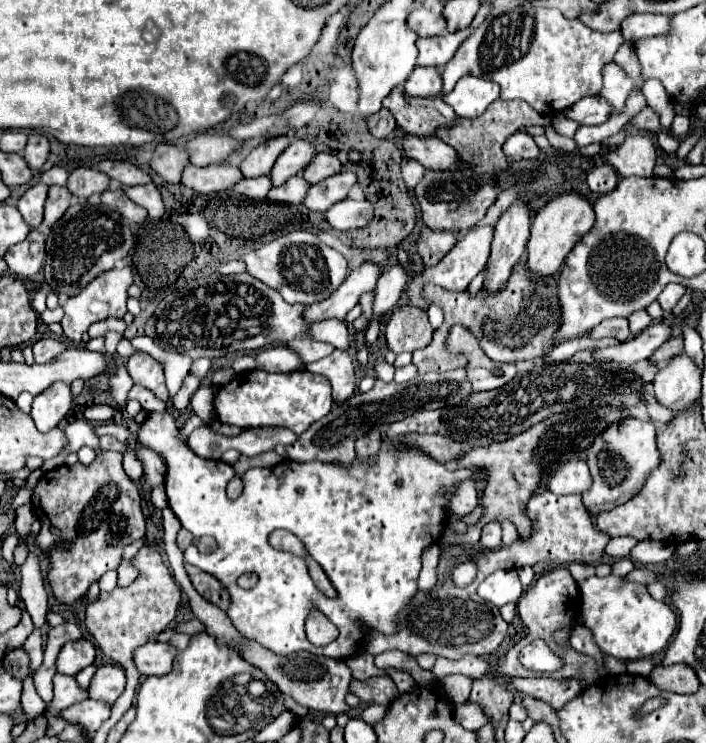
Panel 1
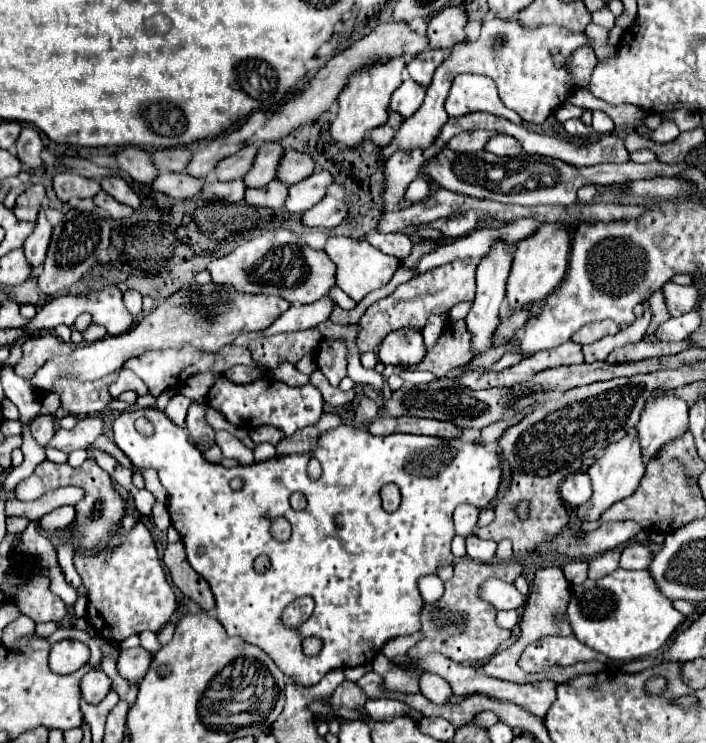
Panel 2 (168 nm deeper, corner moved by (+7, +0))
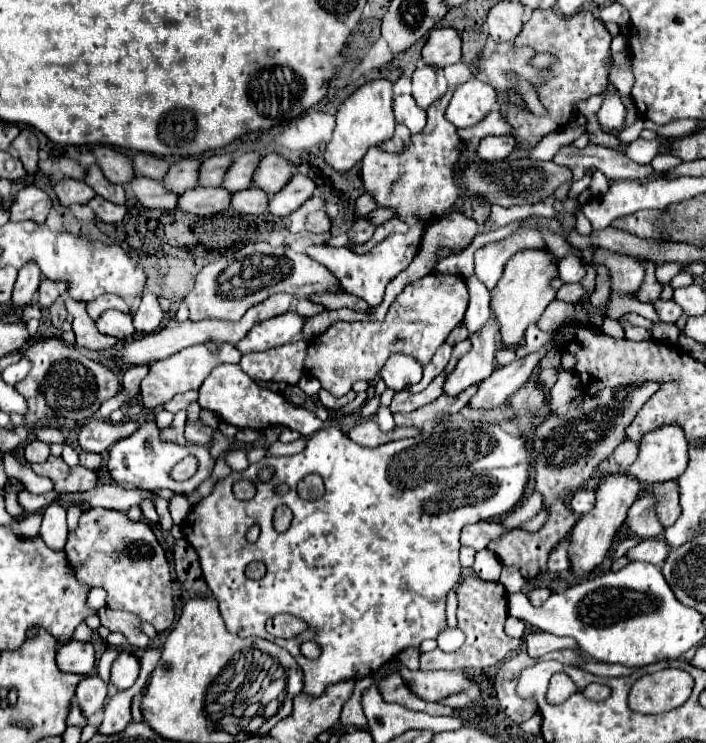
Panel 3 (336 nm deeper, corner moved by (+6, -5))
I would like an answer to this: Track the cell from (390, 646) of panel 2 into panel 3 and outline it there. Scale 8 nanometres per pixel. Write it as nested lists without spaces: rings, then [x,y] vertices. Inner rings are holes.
[[[405,649],[397,659],[401,659],[401,663],[411,671],[419,669],[419,653],[415,649]]]

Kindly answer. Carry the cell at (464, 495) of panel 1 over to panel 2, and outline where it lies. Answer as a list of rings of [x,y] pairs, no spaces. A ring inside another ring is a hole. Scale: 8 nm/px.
[[[460,504],[454,512],[454,528],[456,528],[456,534],[460,536],[470,536],[474,526],[476,526],[476,520],[478,520],[478,508],[472,506],[472,504]]]

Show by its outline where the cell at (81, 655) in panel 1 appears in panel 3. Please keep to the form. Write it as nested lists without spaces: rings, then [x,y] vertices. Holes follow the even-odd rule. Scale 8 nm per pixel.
[[[69,641],[59,647],[57,651],[57,667],[63,673],[75,673],[75,675],[89,675],[95,667],[95,651],[91,643],[81,641]]]

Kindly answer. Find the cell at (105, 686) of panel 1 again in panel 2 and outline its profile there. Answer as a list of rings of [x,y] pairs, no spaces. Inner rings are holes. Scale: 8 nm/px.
[[[90,670],[84,678],[82,678],[82,684],[80,684],[80,690],[82,690],[82,696],[86,702],[90,704],[98,704],[106,698],[106,694],[110,692],[112,688],[112,680],[100,670]]]

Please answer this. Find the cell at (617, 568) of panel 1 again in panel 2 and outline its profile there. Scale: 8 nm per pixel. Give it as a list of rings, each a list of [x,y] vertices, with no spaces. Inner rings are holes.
[[[640,542],[626,544],[626,548],[622,550],[622,556],[620,556],[620,568],[644,570],[644,568],[648,568],[650,560],[652,560],[652,554],[644,544],[640,544]]]

